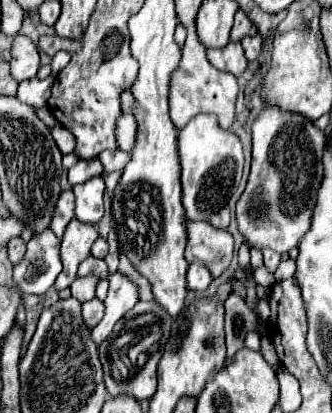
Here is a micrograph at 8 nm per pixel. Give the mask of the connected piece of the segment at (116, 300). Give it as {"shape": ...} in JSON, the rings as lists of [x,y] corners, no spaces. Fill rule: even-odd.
{"shape":[[[113,273],[109,277],[109,293],[105,297],[105,317],[97,327],[91,329],[91,339],[99,347],[113,331],[115,323],[139,301],[137,287],[123,277],[121,273]]]}

